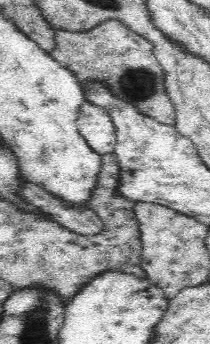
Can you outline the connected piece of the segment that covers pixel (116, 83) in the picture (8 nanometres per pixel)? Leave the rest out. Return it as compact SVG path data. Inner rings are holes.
M117 19L92 27L90 31L55 30L55 46L50 55L74 72L82 91L92 82L104 82L116 98L136 106L142 114L156 121L175 125L176 108L165 88L165 71L156 59L151 41L144 39Z

